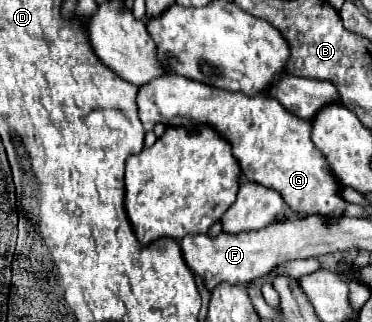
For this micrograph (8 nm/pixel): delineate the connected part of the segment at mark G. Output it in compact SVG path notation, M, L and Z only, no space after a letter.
M164 75L140 87L138 111L146 131L152 131L156 123L186 129L194 125L208 125L218 131L232 145L232 155L238 159L244 177L252 183L278 191L284 203L300 219L320 215L334 221L346 211L346 201L340 195L340 183L332 175L324 155L310 139L312 125L290 111L284 111L274 97L246 97L242 93L208 87L180 75Z

